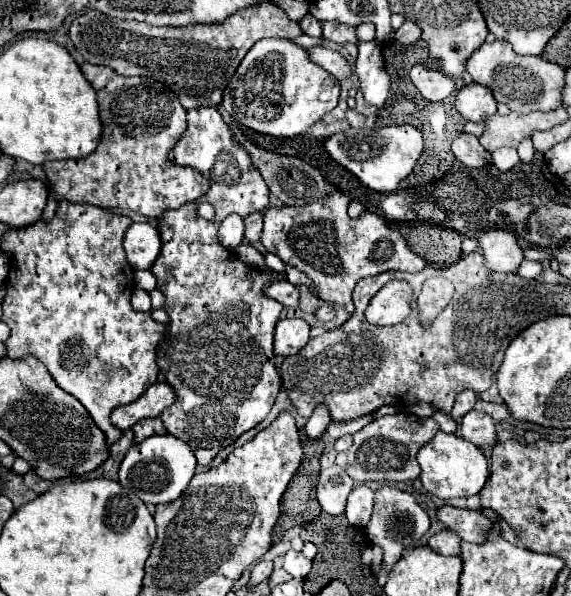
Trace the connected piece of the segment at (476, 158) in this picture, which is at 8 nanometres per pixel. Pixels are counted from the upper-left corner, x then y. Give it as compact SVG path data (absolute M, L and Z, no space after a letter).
M463 131L453 139L451 151L465 167L477 169L477 167L483 167L491 161L489 153L481 147L479 139L475 135L469 135L469 133L463 133Z

